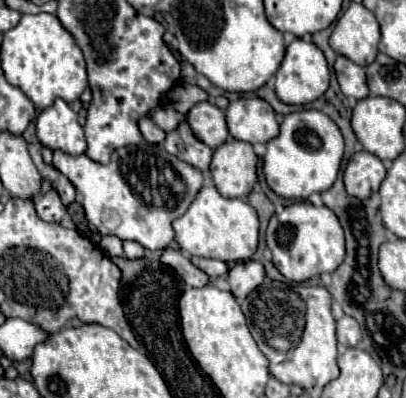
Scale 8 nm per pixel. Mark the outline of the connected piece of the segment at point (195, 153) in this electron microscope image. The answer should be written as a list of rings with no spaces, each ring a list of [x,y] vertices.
[[[182,123],[176,131],[168,133],[164,147],[170,155],[176,155],[178,159],[190,163],[192,167],[196,167],[204,173],[210,169],[210,161],[212,161],[214,151],[194,137],[188,123]]]

